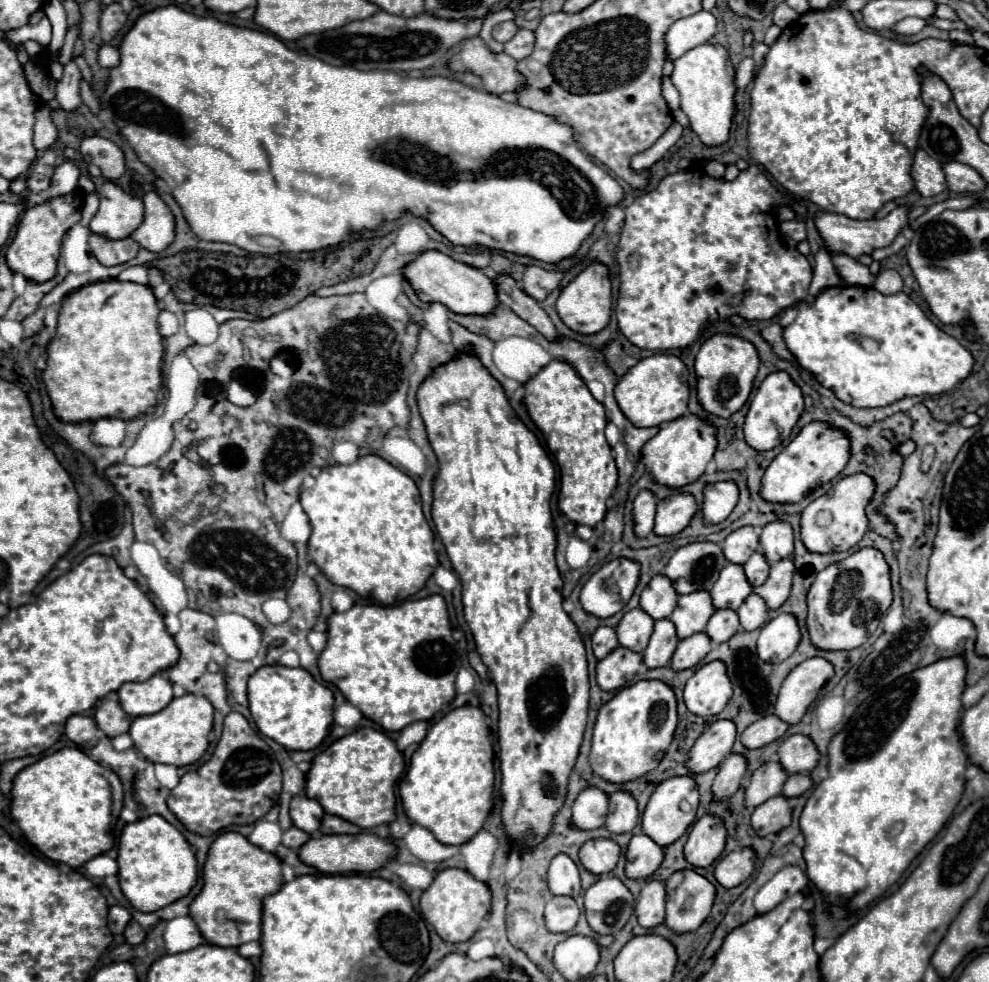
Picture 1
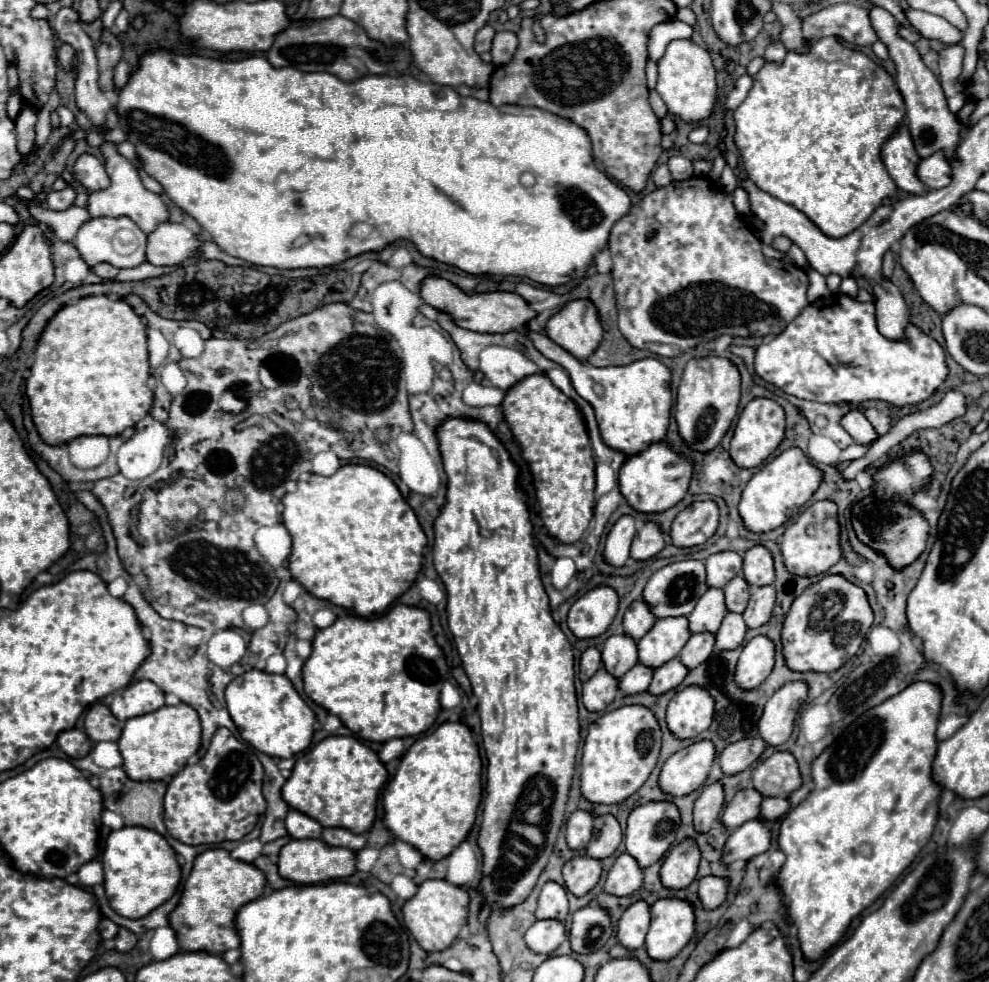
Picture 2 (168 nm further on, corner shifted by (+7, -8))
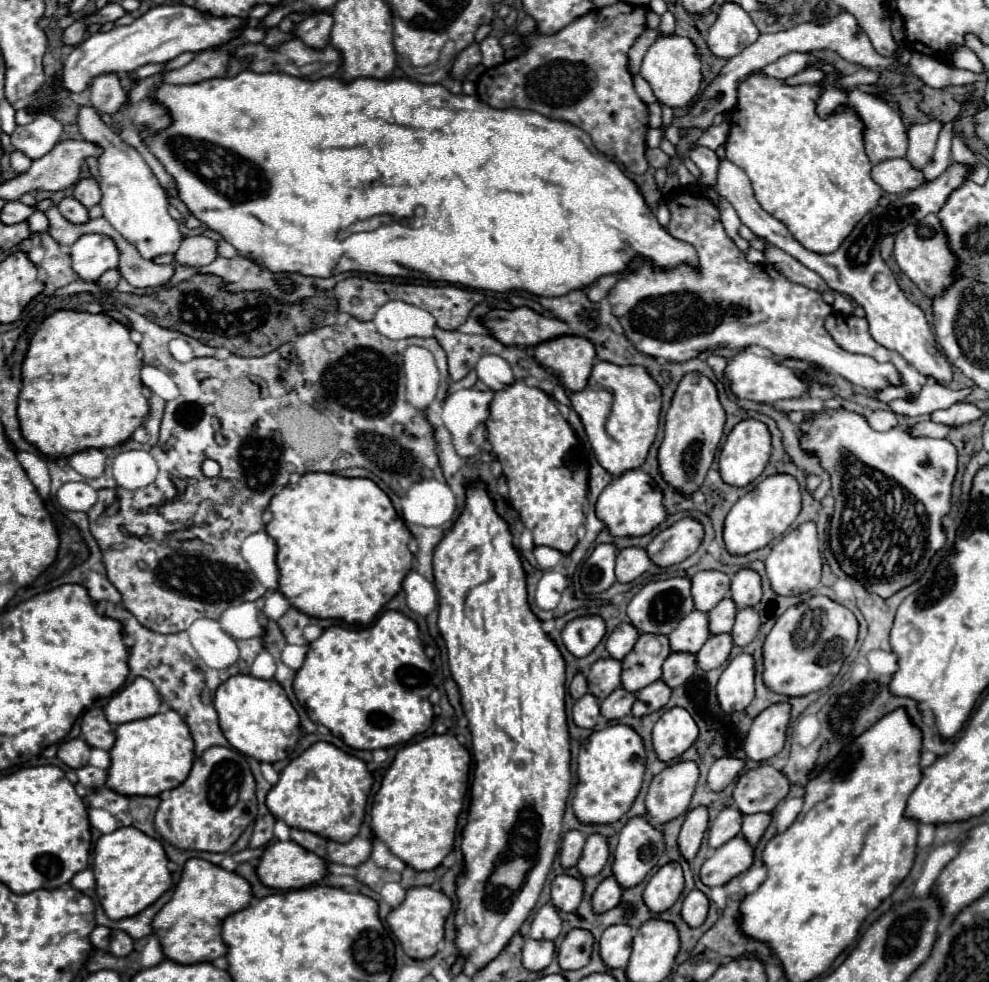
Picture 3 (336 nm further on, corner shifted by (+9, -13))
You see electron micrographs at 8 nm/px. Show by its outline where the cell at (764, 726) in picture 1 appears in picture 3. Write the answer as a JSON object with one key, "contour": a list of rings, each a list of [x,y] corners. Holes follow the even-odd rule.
{"contour":[[[723,756],[723,758],[715,760],[715,764],[711,766],[709,776],[707,776],[709,788],[713,792],[723,790],[725,786],[729,786],[731,782],[737,780],[737,776],[743,770],[743,766],[745,766],[745,760],[741,760],[741,758],[727,758],[727,756]]]}

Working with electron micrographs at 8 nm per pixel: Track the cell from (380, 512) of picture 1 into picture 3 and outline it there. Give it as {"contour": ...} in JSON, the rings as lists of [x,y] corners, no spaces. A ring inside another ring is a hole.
{"contour":[[[311,472],[311,474],[303,474],[299,478],[297,484],[287,484],[269,504],[271,512],[273,512],[273,520],[265,526],[267,534],[271,534],[277,542],[277,566],[279,566],[279,592],[287,596],[287,600],[291,602],[291,606],[295,606],[297,610],[315,616],[315,618],[341,618],[349,624],[355,626],[367,626],[371,624],[377,614],[381,612],[381,608],[401,590],[403,578],[409,574],[411,566],[413,566],[413,554],[409,550],[409,540],[411,540],[411,532],[405,526],[405,522],[399,518],[399,514],[393,508],[393,502],[389,500],[389,496],[369,478],[345,478],[339,474],[327,474],[327,472]]]}

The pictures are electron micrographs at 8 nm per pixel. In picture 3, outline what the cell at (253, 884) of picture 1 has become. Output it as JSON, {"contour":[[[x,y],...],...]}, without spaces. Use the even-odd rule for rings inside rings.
{"contour":[[[189,858],[173,898],[159,910],[153,920],[153,930],[161,940],[165,956],[179,964],[213,962],[215,958],[225,956],[227,946],[221,938],[223,918],[247,908],[251,898],[251,884],[237,872],[229,872],[203,858]]]}

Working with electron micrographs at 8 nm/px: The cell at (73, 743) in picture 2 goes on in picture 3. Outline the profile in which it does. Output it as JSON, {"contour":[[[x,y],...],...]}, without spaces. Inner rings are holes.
{"contour":[[[75,738],[75,740],[67,740],[59,746],[59,760],[63,760],[67,766],[71,768],[81,768],[89,762],[89,752],[91,746],[87,746],[85,740]]]}

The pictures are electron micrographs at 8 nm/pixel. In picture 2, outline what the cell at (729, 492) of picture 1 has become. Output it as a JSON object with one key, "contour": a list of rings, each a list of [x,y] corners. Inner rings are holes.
{"contour":[[[695,501],[671,523],[669,539],[675,547],[695,547],[705,543],[719,525],[719,509],[713,501]]]}

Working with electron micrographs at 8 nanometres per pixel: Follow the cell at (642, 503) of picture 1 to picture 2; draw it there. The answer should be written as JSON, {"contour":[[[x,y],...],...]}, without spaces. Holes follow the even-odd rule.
{"contour":[[[625,515],[613,525],[613,529],[609,531],[609,535],[605,539],[603,561],[613,567],[625,565],[625,561],[629,559],[629,545],[633,541],[633,537],[635,537],[635,521],[633,521],[633,517]]]}

